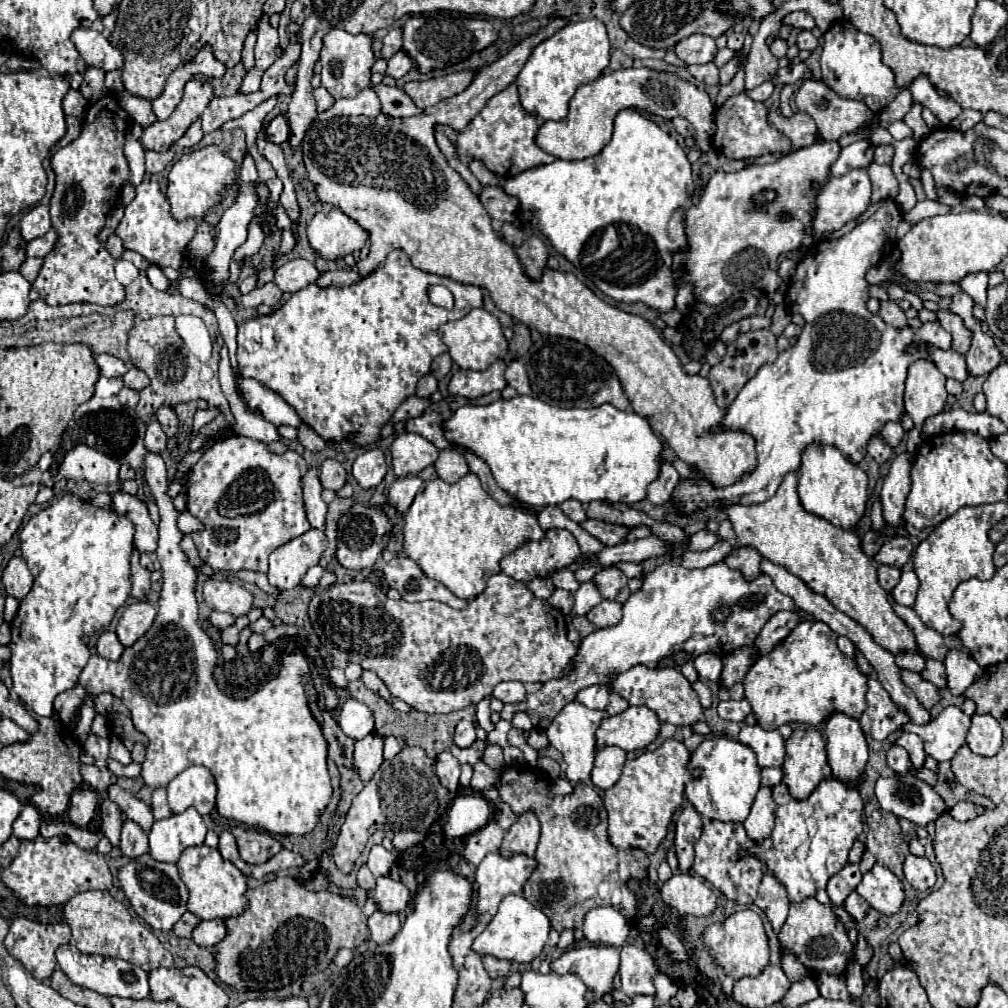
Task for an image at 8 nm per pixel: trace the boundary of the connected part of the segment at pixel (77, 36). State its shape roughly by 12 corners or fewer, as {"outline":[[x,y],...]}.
{"outline":[[76,29],[72,41],[88,65],[122,69],[122,51],[94,29]]}

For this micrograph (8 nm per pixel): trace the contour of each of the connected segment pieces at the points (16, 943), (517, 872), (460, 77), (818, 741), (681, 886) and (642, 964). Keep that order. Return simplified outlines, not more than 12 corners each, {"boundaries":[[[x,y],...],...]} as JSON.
{"boundaries":[[[16,919],[8,953],[38,981],[56,969],[54,951],[72,937],[68,923]],[[522,853],[486,855],[476,869],[478,913],[522,893],[536,865]],[[474,73],[406,83],[418,107],[432,107],[464,91]],[[818,729],[786,741],[782,781],[806,799],[830,775]],[[676,873],[662,899],[682,915],[710,917],[718,897],[698,875]],[[634,945],[620,949],[622,991],[654,997],[656,961]]]}

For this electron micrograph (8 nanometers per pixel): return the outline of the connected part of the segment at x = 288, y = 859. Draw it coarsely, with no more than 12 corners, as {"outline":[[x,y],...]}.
{"outline":[[282,849],[264,865],[256,865],[256,879],[268,873],[302,867],[298,853]]}

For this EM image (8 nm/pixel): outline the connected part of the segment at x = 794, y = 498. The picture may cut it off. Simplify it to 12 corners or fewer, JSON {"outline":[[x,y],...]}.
{"outline":[[788,473],[724,505],[738,545],[786,567],[892,653],[916,649],[858,535]]}

